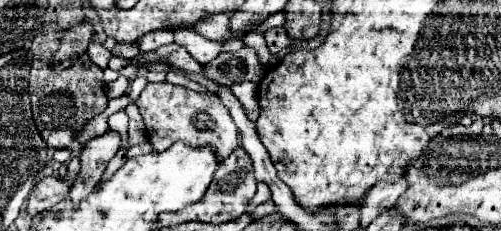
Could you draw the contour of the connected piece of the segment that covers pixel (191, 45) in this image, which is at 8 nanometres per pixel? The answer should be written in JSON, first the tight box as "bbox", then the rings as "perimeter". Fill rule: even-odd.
{"bbox":[176,28,222,64],"perimeter":[[[182,28],[178,30],[176,40],[180,42],[180,46],[184,46],[194,60],[198,60],[200,64],[208,64],[210,60],[214,60],[220,50],[222,50],[222,42],[212,42],[206,40],[204,36],[200,36],[196,30],[192,28]]]}

